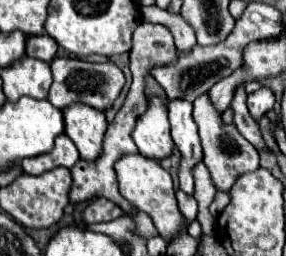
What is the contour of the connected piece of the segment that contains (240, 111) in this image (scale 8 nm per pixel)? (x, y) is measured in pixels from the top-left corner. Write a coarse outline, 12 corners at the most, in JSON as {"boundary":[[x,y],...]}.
{"boundary":[[244,84],[230,104],[234,124],[252,146],[266,148],[258,124],[246,108]]}

